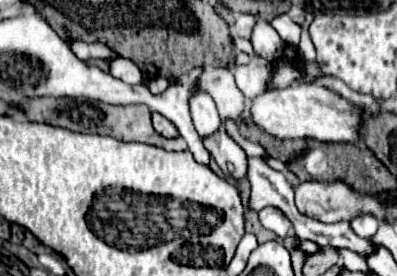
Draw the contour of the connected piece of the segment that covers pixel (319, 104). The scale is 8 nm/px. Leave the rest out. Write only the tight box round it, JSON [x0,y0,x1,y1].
[249,84,361,142]

